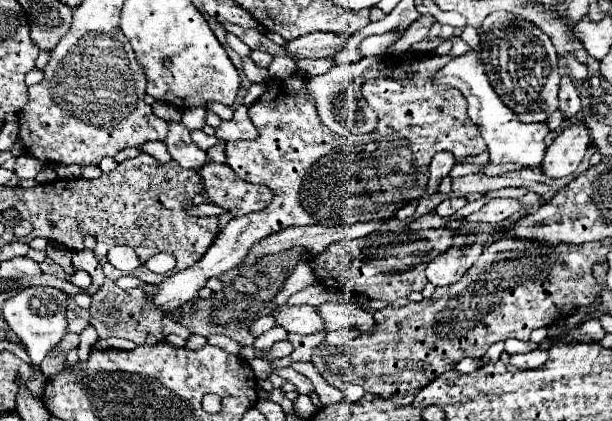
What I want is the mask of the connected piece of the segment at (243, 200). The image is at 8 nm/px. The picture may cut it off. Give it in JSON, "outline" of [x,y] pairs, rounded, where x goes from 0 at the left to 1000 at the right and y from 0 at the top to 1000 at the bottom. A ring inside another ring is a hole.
{"outline":[[[338,385],[338,394],[328,394],[322,404],[322,413],[335,432],[335,456],[342,475],[374,499],[381,513],[430,499],[446,475],[446,456],[436,442],[407,437],[387,423],[371,390]]]}

